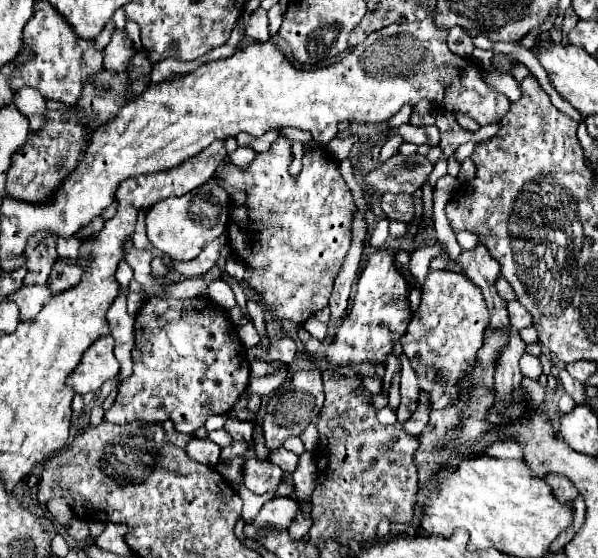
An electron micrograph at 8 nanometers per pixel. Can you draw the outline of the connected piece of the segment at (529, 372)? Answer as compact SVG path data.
M524 353L522 359L520 359L520 371L528 379L538 379L542 375L542 365L540 365L538 357L534 357L530 353Z

